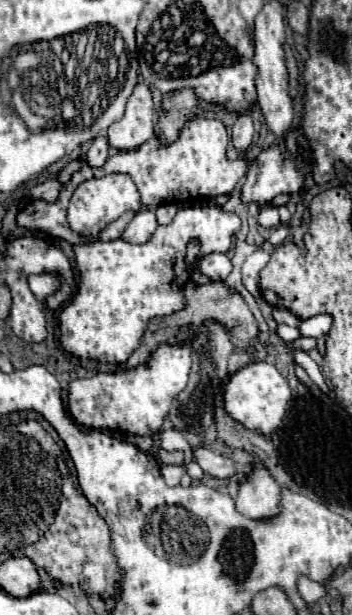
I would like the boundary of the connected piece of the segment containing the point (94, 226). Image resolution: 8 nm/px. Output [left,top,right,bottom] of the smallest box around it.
[67,174,141,234]

